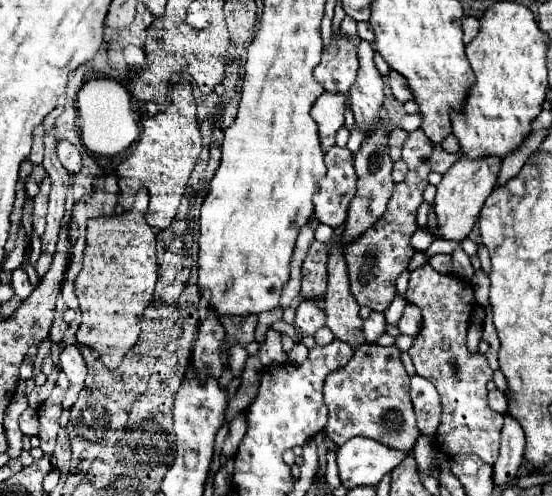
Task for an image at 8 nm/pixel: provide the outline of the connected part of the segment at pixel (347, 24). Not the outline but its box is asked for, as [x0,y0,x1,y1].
[340,16,358,38]

